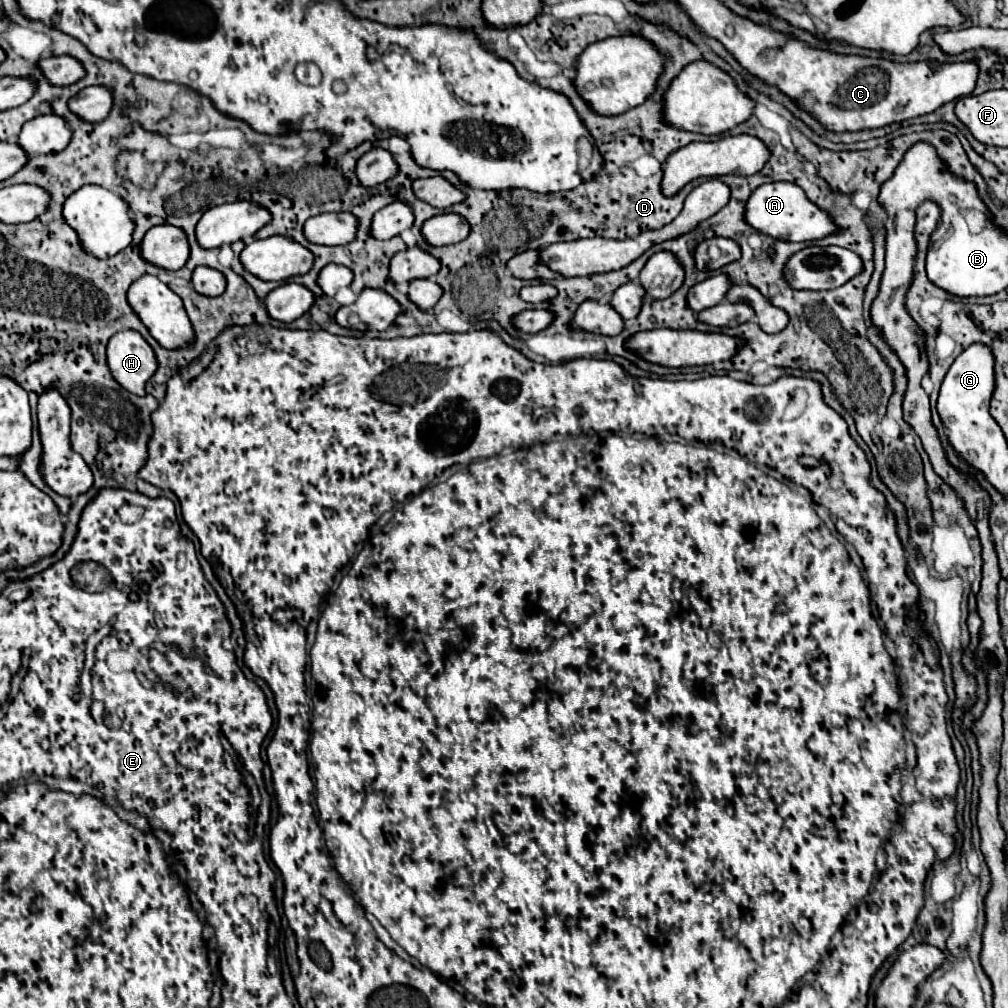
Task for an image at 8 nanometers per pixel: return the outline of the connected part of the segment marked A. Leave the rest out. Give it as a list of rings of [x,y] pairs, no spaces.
[[[787,181],[765,183],[757,187],[747,201],[745,221],[757,231],[781,241],[815,241],[841,231],[841,227],[825,209],[819,209],[815,203],[811,203],[799,185]]]

